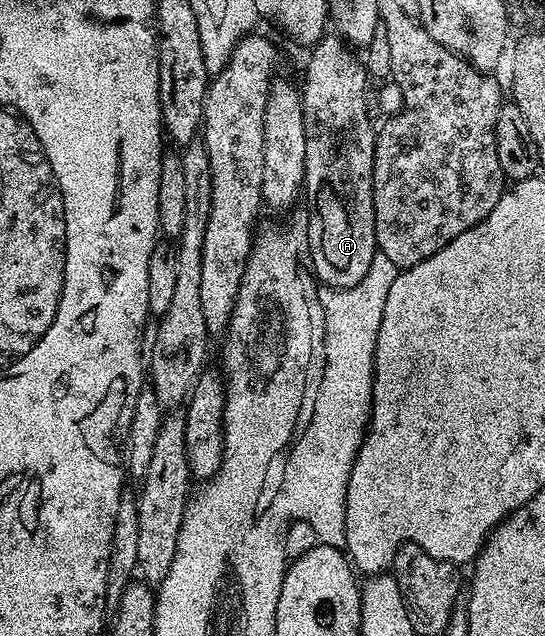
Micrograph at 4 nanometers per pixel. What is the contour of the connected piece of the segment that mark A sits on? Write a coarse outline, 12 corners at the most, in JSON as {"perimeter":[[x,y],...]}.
{"perimeter":[[308,50],[305,184],[317,279],[350,289],[377,248],[367,70]]}

